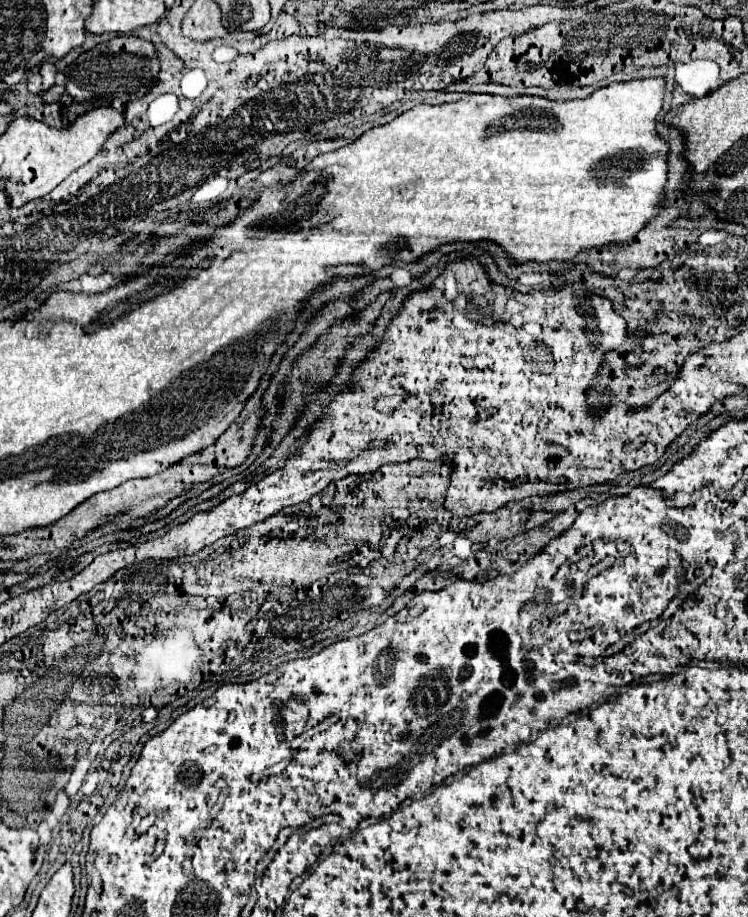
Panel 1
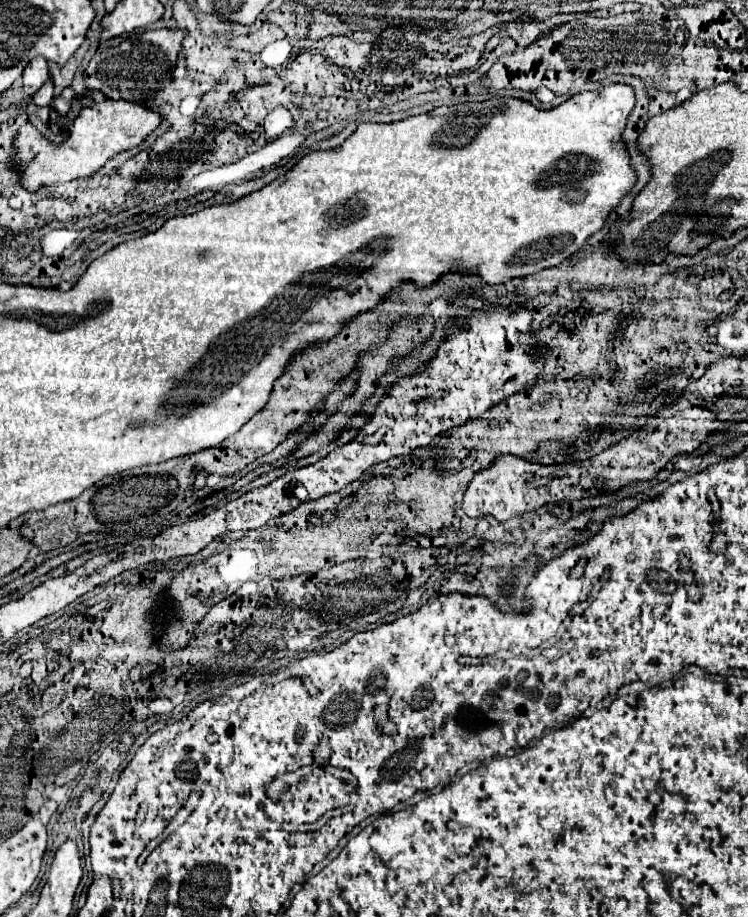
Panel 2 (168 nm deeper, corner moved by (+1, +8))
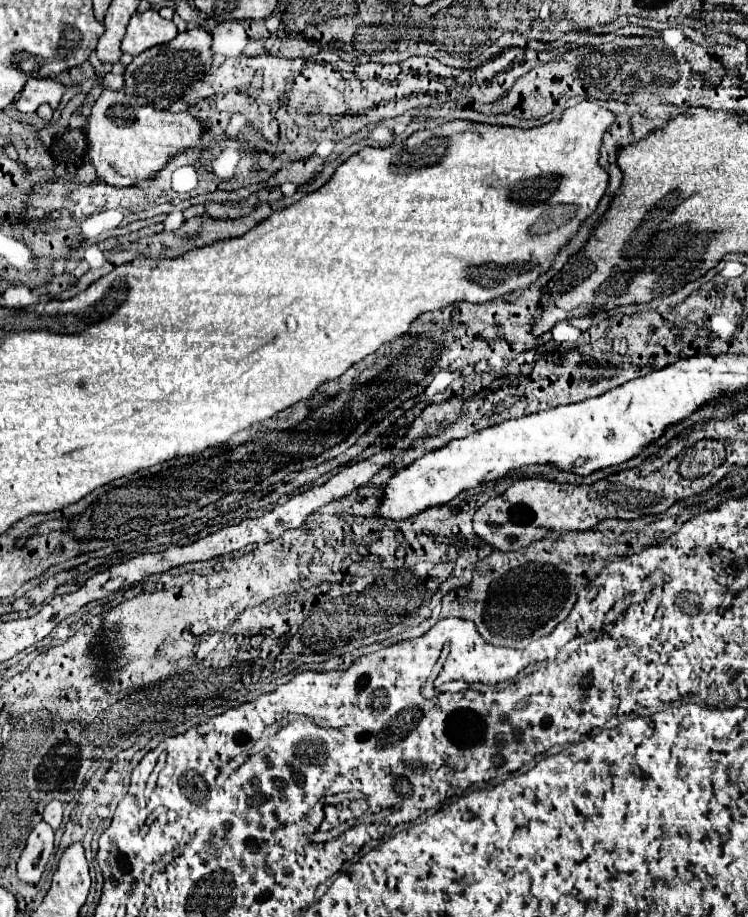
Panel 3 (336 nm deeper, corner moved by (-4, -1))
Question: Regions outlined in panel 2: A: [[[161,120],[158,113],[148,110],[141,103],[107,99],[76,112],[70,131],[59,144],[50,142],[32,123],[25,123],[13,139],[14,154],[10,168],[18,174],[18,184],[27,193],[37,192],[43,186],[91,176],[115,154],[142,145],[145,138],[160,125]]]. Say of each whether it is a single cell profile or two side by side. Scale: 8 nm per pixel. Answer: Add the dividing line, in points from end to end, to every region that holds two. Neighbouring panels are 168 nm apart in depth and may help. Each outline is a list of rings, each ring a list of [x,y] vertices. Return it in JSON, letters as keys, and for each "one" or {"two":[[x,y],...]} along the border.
{"A":"one"}

